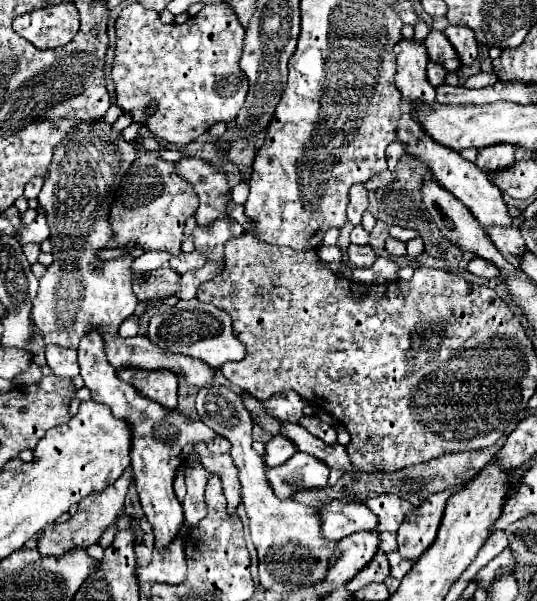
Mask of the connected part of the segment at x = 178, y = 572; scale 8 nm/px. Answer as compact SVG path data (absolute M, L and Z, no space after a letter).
M176 539L168 543L164 551L154 549L152 563L148 567L138 568L140 583L170 583L178 585L186 581L186 559L184 559L184 541Z

